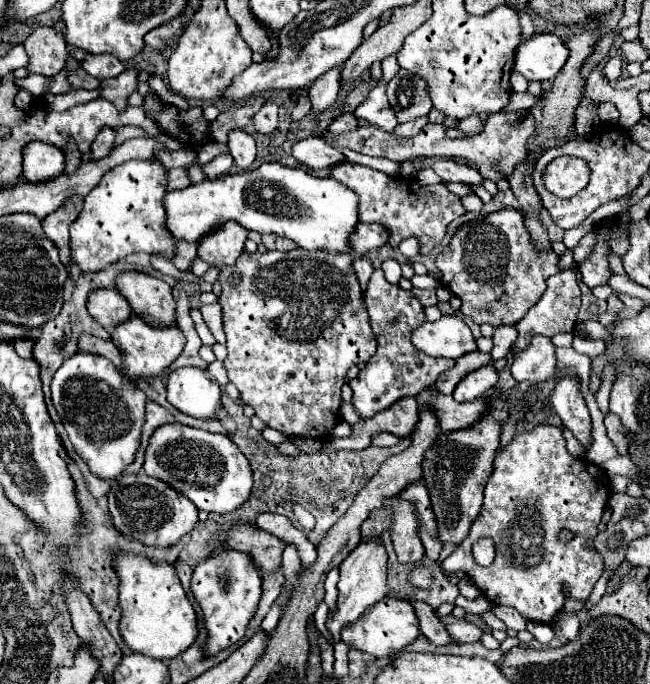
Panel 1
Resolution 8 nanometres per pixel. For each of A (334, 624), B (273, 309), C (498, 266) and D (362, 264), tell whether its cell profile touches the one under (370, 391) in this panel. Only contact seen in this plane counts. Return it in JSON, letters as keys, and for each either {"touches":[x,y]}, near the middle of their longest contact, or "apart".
{"A":"apart","B":{"touches":[370,326]},"C":"apart","D":{"touches":[368,279]}}

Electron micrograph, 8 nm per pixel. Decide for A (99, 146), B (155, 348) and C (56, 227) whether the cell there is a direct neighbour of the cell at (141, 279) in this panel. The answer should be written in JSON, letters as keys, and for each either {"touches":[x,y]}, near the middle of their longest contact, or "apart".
{"A":"apart","B":{"touches":[150,323]},"C":"apart"}

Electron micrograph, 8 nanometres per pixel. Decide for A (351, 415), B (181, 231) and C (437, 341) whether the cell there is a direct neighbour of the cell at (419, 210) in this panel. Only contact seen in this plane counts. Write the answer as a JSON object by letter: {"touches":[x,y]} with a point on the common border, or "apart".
{"A":"apart","B":{"touches":[349,189]},"C":"apart"}

